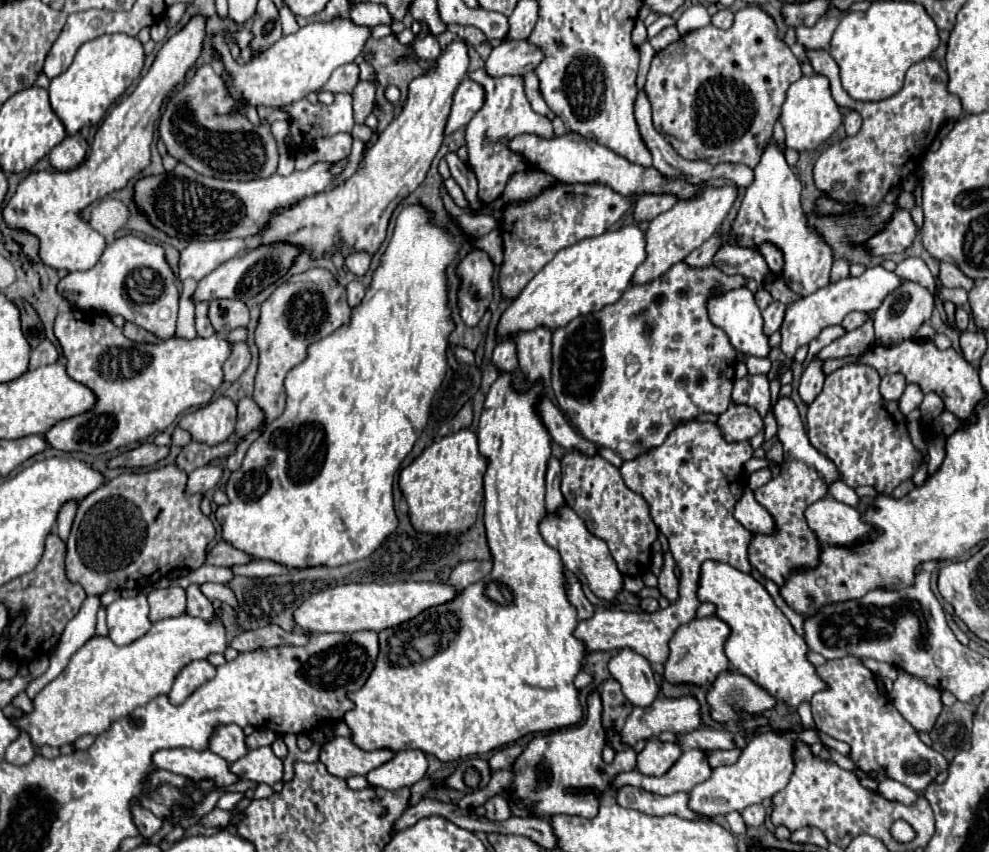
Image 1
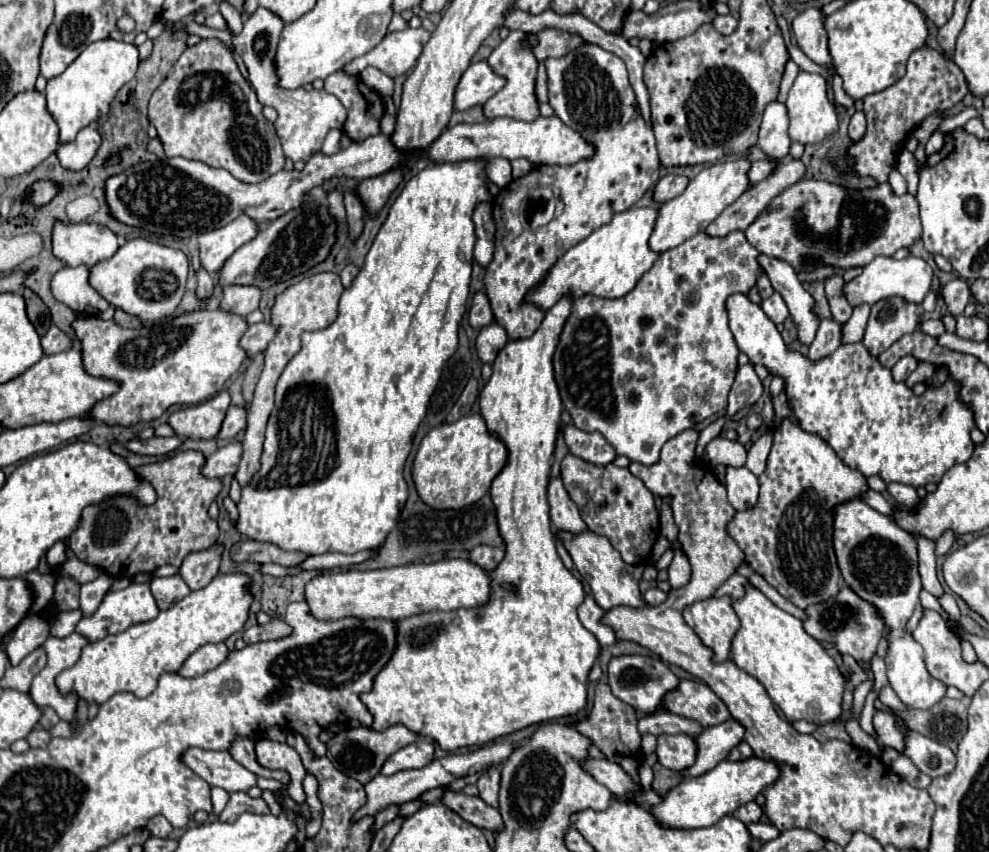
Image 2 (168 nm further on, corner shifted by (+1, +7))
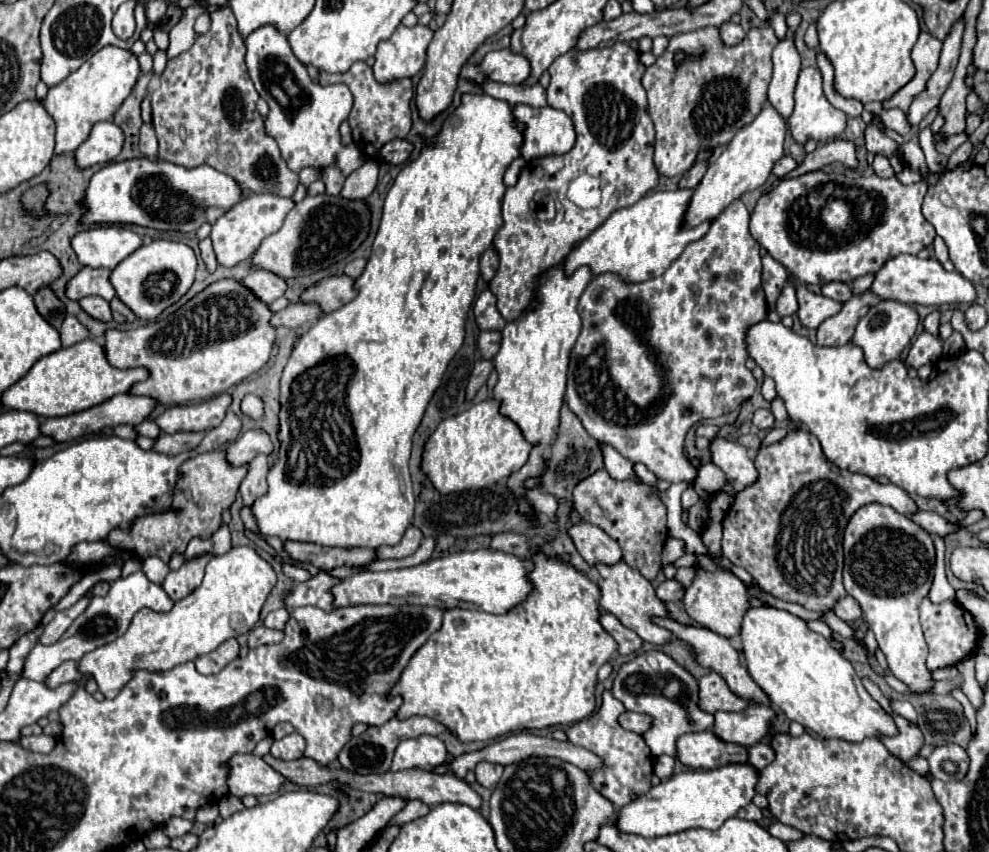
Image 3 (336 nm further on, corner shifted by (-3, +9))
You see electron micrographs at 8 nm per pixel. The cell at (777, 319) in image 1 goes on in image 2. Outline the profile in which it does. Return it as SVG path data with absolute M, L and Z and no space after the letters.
M773 293L769 299L765 299L763 303L761 303L761 307L763 307L763 311L765 311L765 315L773 321L773 323L783 323L787 317L789 317L789 311L787 311L787 305L785 305L785 301L783 301L783 297L779 295L779 293Z

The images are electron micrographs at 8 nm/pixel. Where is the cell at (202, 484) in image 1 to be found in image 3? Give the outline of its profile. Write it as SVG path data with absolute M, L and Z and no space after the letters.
M251 429L227 447L227 461L237 467L249 463L257 455L271 455L271 453L273 453L273 443L269 435L261 429Z

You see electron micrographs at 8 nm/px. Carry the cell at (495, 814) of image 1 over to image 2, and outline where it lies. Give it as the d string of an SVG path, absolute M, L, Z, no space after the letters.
M491 767L491 769L489 769L485 775L481 775L479 781L477 781L479 797L481 797L487 805L491 805L491 807L495 807L495 809L499 809L499 773L501 773L499 767Z

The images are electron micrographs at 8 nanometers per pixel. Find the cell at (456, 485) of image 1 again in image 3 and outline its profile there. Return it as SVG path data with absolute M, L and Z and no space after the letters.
M485 399L439 423L425 445L421 467L441 493L483 489L519 471L527 463L531 449L533 445L523 437L519 425L499 413L499 401Z

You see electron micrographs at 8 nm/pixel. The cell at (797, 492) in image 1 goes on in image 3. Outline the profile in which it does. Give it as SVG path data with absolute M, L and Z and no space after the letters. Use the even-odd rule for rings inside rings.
M789 435L783 441L769 445L767 455L763 457L771 457L773 463L761 463L761 455L755 457L755 467L759 471L757 481L745 487L743 491L735 493L731 507L723 517L721 551L729 561L747 569L765 593L781 601L803 605L805 609L831 611L835 603L847 595L841 581L841 571L843 571L843 531L851 515L867 503L889 505L903 515L915 513L917 505L907 491L893 483L881 485L867 475L855 475L851 471L835 467L823 455L823 451L815 451L813 435ZM791 457L795 457L797 461L789 463L787 459Z

